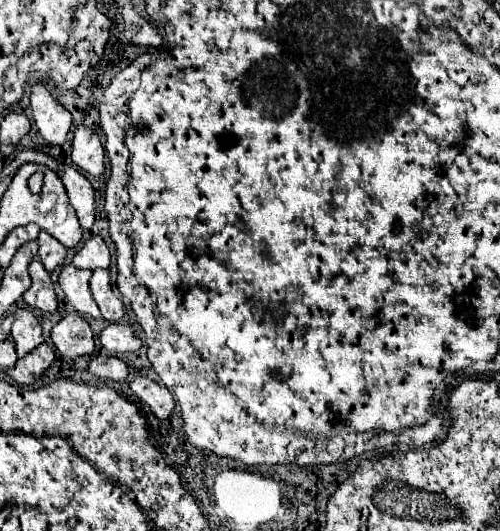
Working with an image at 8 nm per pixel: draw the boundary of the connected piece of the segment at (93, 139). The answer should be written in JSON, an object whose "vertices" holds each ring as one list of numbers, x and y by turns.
{"vertices":[[76,127,70,157,72,163,90,177,100,177,104,173,104,147,96,131,90,127]]}

